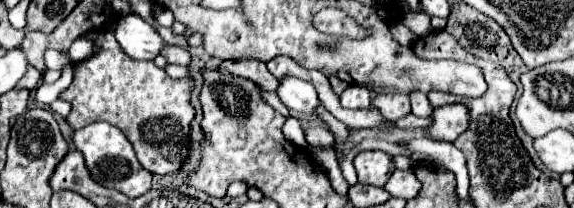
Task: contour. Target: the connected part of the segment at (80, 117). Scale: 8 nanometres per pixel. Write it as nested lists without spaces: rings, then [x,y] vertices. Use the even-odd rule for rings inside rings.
[[[100,33],[96,43],[100,45],[98,55],[102,55],[102,59],[90,57],[90,59],[76,63],[74,81],[70,83],[70,87],[66,91],[60,93],[62,99],[72,103],[72,111],[66,117],[66,121],[74,129],[86,127],[92,121],[112,123],[130,139],[130,143],[134,145],[136,157],[144,169],[158,173],[158,175],[178,171],[182,161],[186,159],[186,153],[188,153],[186,143],[188,143],[188,133],[190,133],[190,121],[194,119],[194,107],[190,105],[192,81],[188,77],[184,77],[184,79],[168,77],[164,73],[164,69],[154,65],[154,61],[132,61],[132,59],[128,59],[124,55],[124,51],[120,51],[118,41],[114,39],[112,33]]]

